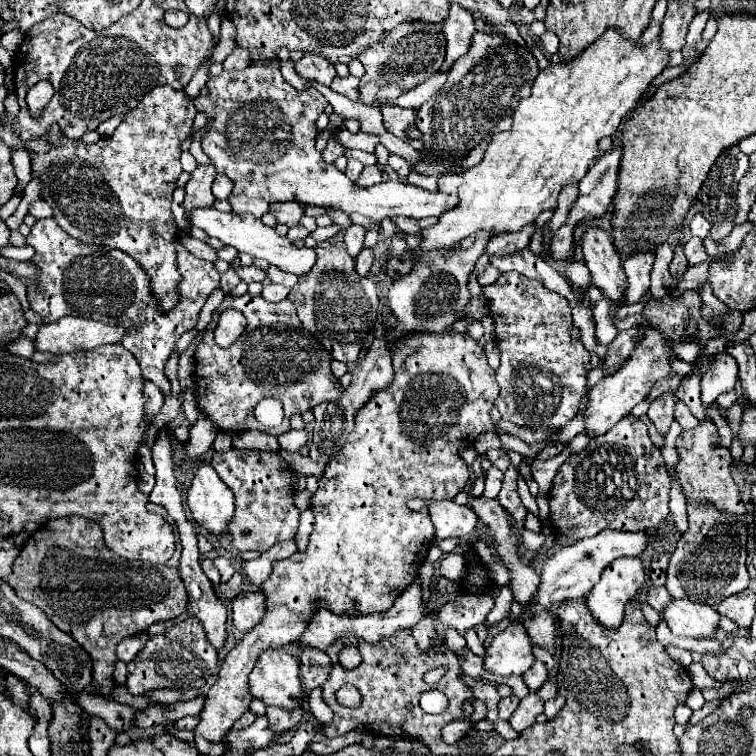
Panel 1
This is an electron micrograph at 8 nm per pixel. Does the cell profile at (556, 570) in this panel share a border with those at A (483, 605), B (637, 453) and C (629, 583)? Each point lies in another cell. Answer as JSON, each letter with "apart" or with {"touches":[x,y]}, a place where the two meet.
{"A":"apart","B":{"touches":[603,530]},"C":{"touches":[607,567]}}

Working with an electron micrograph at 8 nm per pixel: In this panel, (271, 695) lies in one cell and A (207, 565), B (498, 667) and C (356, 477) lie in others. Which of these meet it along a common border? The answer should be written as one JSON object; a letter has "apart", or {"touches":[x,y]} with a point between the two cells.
{"A":"apart","B":"apart","C":{"touches":[254,665]}}

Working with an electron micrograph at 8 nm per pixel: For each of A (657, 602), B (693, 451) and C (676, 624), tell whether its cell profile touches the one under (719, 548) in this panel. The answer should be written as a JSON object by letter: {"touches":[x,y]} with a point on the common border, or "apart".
{"A":{"touches":[668,592]},"B":{"touches":[719,509]},"C":{"touches":[695,601]}}

